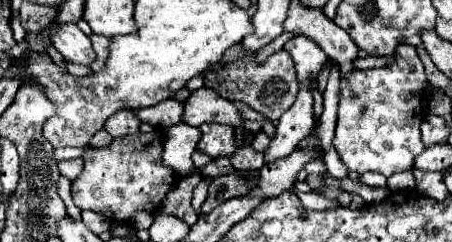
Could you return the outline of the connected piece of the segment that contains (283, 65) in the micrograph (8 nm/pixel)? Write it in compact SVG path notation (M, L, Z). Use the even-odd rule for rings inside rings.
M242 43L230 47L224 57L202 73L204 87L216 91L220 97L228 101L242 101L250 109L266 115L272 123L276 123L294 103L298 93L298 79L294 73L294 61L288 51L280 49L270 55L264 63L256 61L256 51L246 51Z

